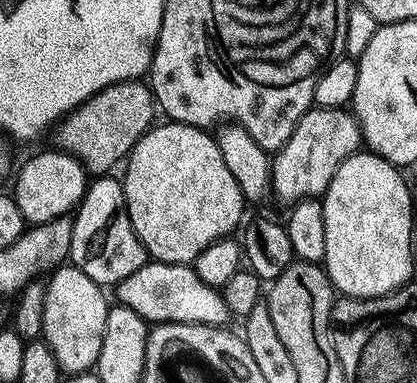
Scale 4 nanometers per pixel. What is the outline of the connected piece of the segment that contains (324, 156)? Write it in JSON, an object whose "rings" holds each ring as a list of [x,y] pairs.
{"rings":[[[313,106],[298,122],[294,134],[280,151],[271,157],[272,196],[286,206],[293,206],[302,200],[323,197],[330,186],[338,166],[346,162],[355,152],[361,151],[360,124],[347,107],[321,108]]]}

